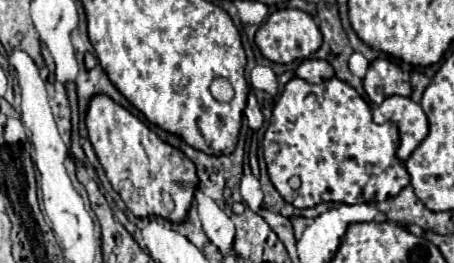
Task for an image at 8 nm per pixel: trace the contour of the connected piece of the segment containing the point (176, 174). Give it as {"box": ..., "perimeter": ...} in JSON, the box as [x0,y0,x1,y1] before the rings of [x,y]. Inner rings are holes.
{"box":[86,97,198,223],"perimeter":[[[94,97],[86,113],[88,137],[96,157],[106,171],[112,189],[122,197],[134,217],[162,217],[170,223],[184,223],[198,189],[194,163],[180,149],[164,143],[136,115],[116,105],[110,97]],[[174,211],[174,217],[168,217]]]}

